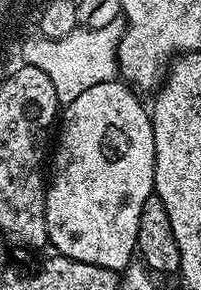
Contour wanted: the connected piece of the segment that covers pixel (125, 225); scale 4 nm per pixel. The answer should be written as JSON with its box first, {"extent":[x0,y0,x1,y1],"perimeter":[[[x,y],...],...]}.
{"extent":[46,79,154,271],"perimeter":[[[115,79],[110,82],[97,83],[96,86],[90,87],[88,90],[81,92],[79,96],[76,97],[72,102],[68,102],[64,105],[64,108],[60,113],[60,124],[56,129],[56,144],[52,149],[52,161],[54,157],[54,174],[49,174],[48,184],[46,187],[46,236],[48,238],[49,244],[52,246],[55,245],[57,252],[64,257],[71,257],[72,259],[76,259],[80,263],[92,263],[96,267],[104,267],[105,269],[112,269],[115,271],[121,271],[126,268],[127,265],[131,264],[135,260],[136,250],[138,247],[138,228],[140,227],[140,211],[144,211],[144,203],[148,198],[152,196],[154,193],[154,123],[152,120],[152,113],[149,108],[146,109],[142,106],[142,101],[138,97],[139,94],[135,92],[133,88],[127,82],[121,79]]]}

